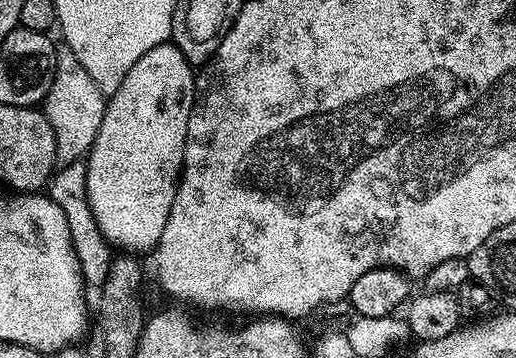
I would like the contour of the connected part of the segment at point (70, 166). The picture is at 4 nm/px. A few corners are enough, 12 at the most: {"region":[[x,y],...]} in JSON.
{"region":[[86,162],[62,164],[49,194],[61,205],[88,288],[113,251],[89,205]]}

